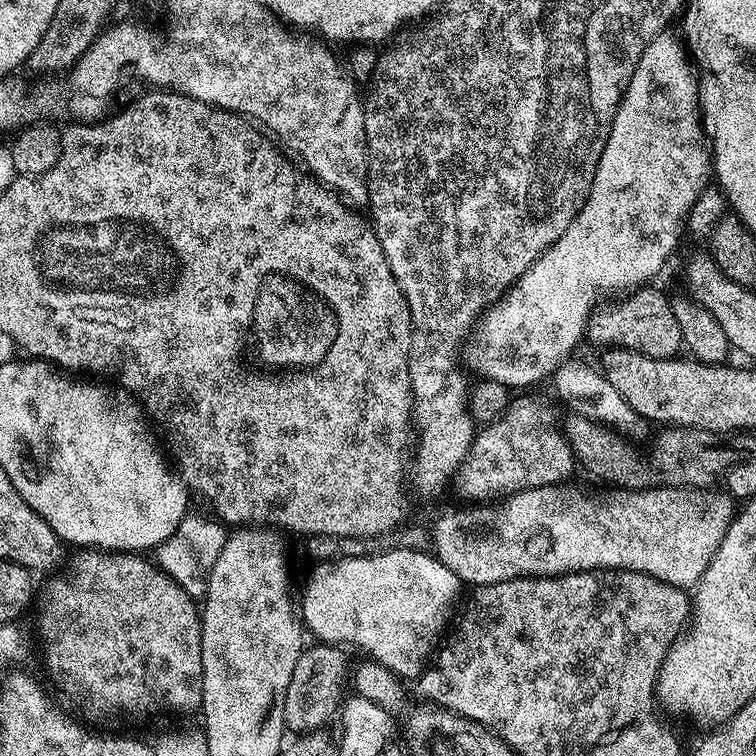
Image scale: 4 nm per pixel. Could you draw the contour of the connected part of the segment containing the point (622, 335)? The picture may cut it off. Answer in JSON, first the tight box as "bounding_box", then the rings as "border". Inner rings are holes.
{"bounding_box":[594,286,684,360],"border":[[[641,286],[627,297],[625,304],[616,304],[594,320],[594,332],[604,346],[629,348],[635,352],[646,354],[650,358],[671,360],[681,355],[684,348],[684,335],[678,326],[678,318],[674,318],[672,301],[663,296],[656,286]]]}

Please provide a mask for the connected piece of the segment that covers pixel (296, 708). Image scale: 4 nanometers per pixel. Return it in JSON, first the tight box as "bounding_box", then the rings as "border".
{"bounding_box":[284,646,346,734],"border":[[[336,646],[316,647],[320,648],[305,647],[304,653],[298,658],[298,666],[294,666],[294,674],[290,674],[290,686],[286,686],[284,726],[292,734],[307,734],[323,729],[324,723],[337,715],[346,692],[346,668],[342,666],[344,656],[340,653],[343,651]]]}

